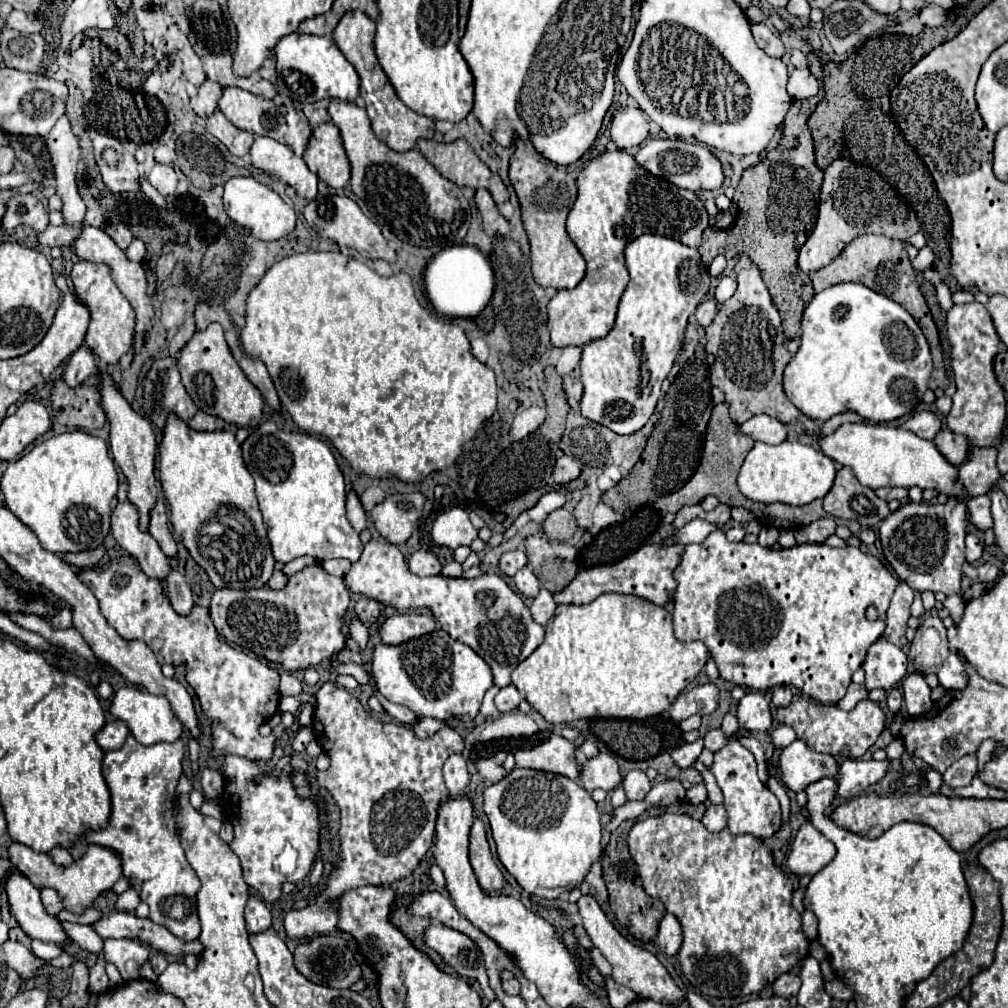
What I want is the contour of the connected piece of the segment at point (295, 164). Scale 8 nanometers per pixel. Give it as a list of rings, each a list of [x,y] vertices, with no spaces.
[[[259,136],[251,146],[251,160],[255,168],[293,186],[299,196],[307,200],[317,196],[317,176],[307,168],[303,158],[293,154],[289,146],[267,136]]]

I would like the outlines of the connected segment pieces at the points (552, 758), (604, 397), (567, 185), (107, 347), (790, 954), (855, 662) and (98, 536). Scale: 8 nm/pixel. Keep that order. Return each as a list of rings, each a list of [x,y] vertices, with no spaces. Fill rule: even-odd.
[[[551,734],[545,742],[533,746],[529,750],[517,750],[515,764],[517,764],[517,768],[553,772],[553,774],[561,774],[561,776],[575,780],[579,776],[579,766],[577,766],[573,752],[575,752],[575,748],[567,738],[563,738],[559,734]]]
[[[641,234],[631,240],[625,248],[625,262],[631,280],[621,296],[615,326],[605,338],[585,344],[581,352],[581,382],[585,388],[581,398],[581,414],[597,424],[611,428],[617,434],[633,434],[641,430],[651,418],[661,396],[661,382],[667,378],[683,346],[687,318],[695,312],[697,304],[707,294],[711,280],[707,266],[701,262],[701,256],[695,248],[657,234]]]
[[[517,140],[515,146],[515,154],[509,160],[509,180],[519,198],[521,220],[531,244],[533,278],[543,288],[575,288],[585,276],[585,260],[567,236],[565,220],[577,198],[577,184],[563,168],[537,154],[529,142]]]
[[[77,262],[71,270],[71,280],[75,282],[75,296],[77,300],[83,300],[83,304],[89,308],[91,322],[85,334],[87,346],[93,350],[93,354],[103,364],[117,364],[123,354],[127,354],[133,348],[133,334],[135,334],[135,312],[127,298],[119,292],[111,278],[111,270],[103,264],[91,264],[91,262]]]
[[[665,812],[635,822],[629,830],[627,844],[645,892],[659,898],[667,912],[675,914],[683,926],[683,944],[677,960],[683,968],[683,976],[699,988],[701,994],[715,998],[757,994],[809,954],[809,942],[801,930],[801,914],[791,904],[793,884],[789,876],[775,866],[771,852],[761,840],[749,834],[733,836],[727,828],[715,834],[687,814]]]
[[[715,530],[711,532],[701,544],[687,544],[683,554],[681,554],[681,562],[673,572],[673,578],[677,580],[677,588],[673,594],[673,630],[675,630],[675,638],[679,642],[693,642],[693,640],[701,640],[709,652],[711,658],[715,660],[721,678],[739,684],[739,686],[747,686],[753,690],[767,690],[773,686],[795,686],[799,688],[803,694],[811,696],[817,702],[823,704],[835,704],[839,702],[839,698],[843,698],[847,686],[851,684],[851,676],[853,672],[861,666],[861,650],[863,650],[863,658],[867,654],[867,648],[883,636],[885,630],[885,612],[889,608],[891,596],[895,592],[895,586],[899,584],[899,578],[881,564],[879,558],[863,552],[861,548],[853,548],[853,546],[845,546],[845,548],[833,548],[827,544],[799,544],[793,548],[783,548],[783,550],[771,550],[771,548],[763,548],[757,544],[747,544],[747,542],[729,542],[725,538],[723,530]],[[869,604],[877,604],[879,610],[879,618],[875,622],[869,622],[865,618],[865,608]]]
[[[67,432],[53,436],[41,444],[37,444],[31,452],[23,454],[19,460],[9,462],[9,468],[3,474],[1,490],[5,494],[5,506],[35,534],[45,550],[67,554],[67,552],[81,552],[101,546],[107,532],[109,532],[109,516],[111,516],[111,500],[117,494],[117,472],[113,458],[105,440],[89,436],[87,432]]]

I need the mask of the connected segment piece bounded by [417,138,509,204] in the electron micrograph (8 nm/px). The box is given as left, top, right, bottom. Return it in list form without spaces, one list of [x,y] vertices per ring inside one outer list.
[[[419,140],[417,142],[417,150],[439,170],[439,174],[443,174],[447,180],[451,180],[451,182],[455,182],[457,186],[461,186],[461,188],[465,188],[465,186],[469,186],[469,188],[485,188],[485,190],[489,190],[491,192],[491,196],[493,196],[493,200],[497,202],[497,204],[503,204],[505,200],[509,200],[509,192],[507,192],[507,188],[505,188],[505,184],[501,182],[501,178],[497,176],[497,174],[493,174],[481,160],[479,160],[479,156],[471,150],[471,146],[467,146],[467,142],[463,142],[463,140],[455,140],[455,142],[435,142],[435,140]]]

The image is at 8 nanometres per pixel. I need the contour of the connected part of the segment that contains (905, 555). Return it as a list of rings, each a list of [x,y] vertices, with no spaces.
[[[949,498],[947,504],[929,504],[927,514],[925,502],[909,502],[881,522],[879,538],[887,562],[903,582],[917,592],[931,590],[949,596],[961,590],[961,566],[965,564],[965,524],[967,508],[957,498]]]

